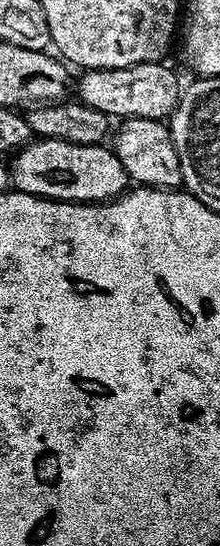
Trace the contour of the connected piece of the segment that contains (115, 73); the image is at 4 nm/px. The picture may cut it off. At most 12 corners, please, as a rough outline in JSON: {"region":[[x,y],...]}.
{"region":[[163,62],[88,68],[79,103],[166,121],[181,83]]}

